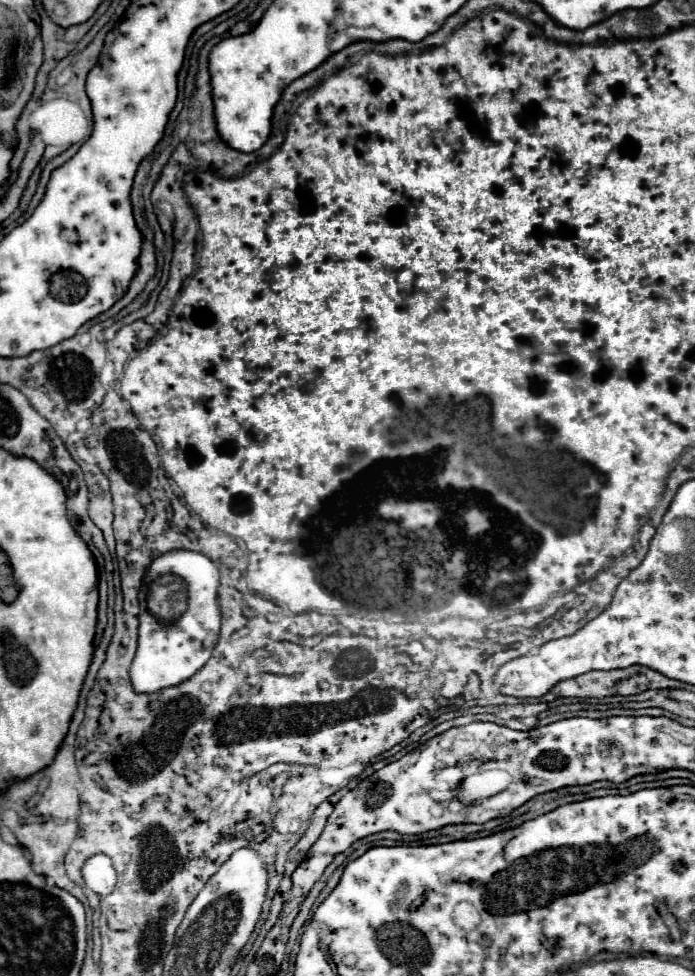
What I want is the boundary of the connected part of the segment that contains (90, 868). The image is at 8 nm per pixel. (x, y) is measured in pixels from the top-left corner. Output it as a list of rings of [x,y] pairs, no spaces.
[[[97,853],[93,857],[89,857],[83,867],[81,867],[81,875],[83,875],[83,881],[85,885],[99,893],[101,897],[103,895],[109,895],[117,883],[117,875],[115,875],[115,869],[113,869],[113,863],[107,855],[103,853]]]

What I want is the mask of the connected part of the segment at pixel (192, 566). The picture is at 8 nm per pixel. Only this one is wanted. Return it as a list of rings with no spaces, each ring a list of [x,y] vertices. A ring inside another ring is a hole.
[[[173,549],[167,553],[161,553],[153,559],[149,569],[145,571],[143,579],[143,591],[139,597],[139,639],[137,639],[137,653],[131,665],[131,683],[137,693],[153,693],[165,687],[173,687],[195,675],[211,657],[213,647],[219,639],[219,627],[221,627],[221,611],[217,603],[217,587],[219,587],[219,571],[215,563],[199,553],[189,549]],[[161,573],[175,573],[183,577],[189,585],[189,607],[187,611],[171,625],[157,623],[145,605],[147,589],[153,579],[157,579]]]

